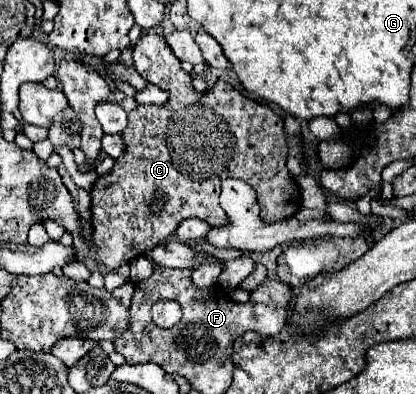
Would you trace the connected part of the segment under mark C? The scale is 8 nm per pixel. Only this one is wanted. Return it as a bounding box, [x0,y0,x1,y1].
[91,33,301,269]

